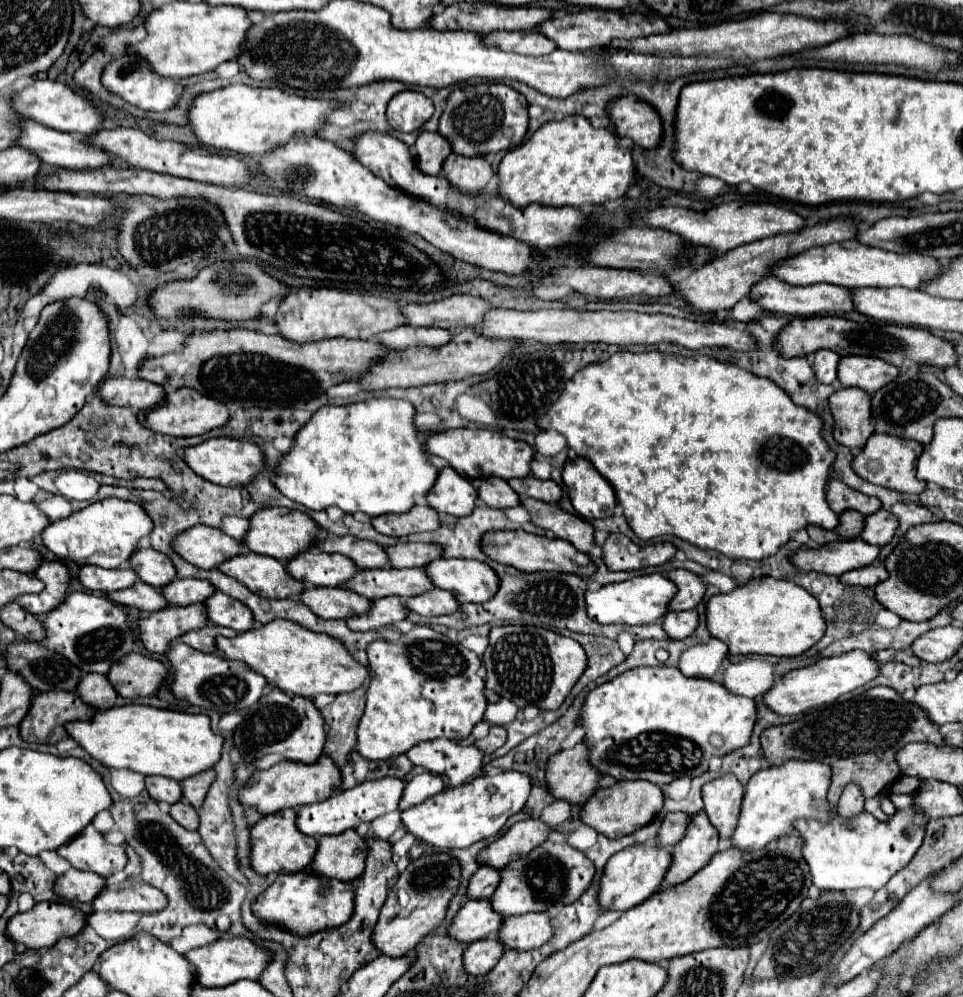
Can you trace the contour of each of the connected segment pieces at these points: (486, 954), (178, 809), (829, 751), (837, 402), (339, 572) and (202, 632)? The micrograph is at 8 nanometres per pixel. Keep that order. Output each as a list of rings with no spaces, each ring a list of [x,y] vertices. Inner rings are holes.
[[[497,938],[477,940],[477,942],[469,944],[463,952],[465,972],[471,976],[475,976],[475,974],[483,976],[497,964],[497,958],[501,958],[501,954],[503,954],[503,950],[501,950],[501,946],[497,946]]]
[[[175,802],[169,810],[171,818],[175,818],[175,822],[179,822],[185,830],[197,830],[197,812],[193,810],[193,806],[189,806],[187,802]]]
[[[875,686],[867,692],[863,692],[861,696],[855,696],[847,702],[839,702],[839,704],[833,704],[833,706],[827,706],[821,710],[813,710],[801,718],[803,720],[767,728],[761,734],[763,756],[769,762],[769,766],[781,766],[787,760],[819,760],[823,764],[829,764],[833,774],[831,774],[831,786],[829,786],[827,800],[831,806],[837,806],[839,796],[849,782],[859,784],[865,798],[873,798],[875,794],[879,794],[887,786],[891,786],[897,780],[897,776],[901,776],[899,766],[895,762],[895,754],[905,744],[909,744],[909,742],[943,744],[943,736],[939,734],[937,726],[931,726],[931,722],[925,718],[925,714],[921,714],[921,710],[917,710],[917,706],[913,706],[911,702],[905,702],[895,690],[889,690],[887,686]]]
[[[841,388],[829,396],[829,408],[833,414],[833,438],[851,448],[853,452],[863,450],[867,438],[873,434],[871,414],[869,414],[869,396],[857,388]]]
[[[307,550],[293,556],[285,568],[295,580],[303,584],[309,582],[311,586],[339,586],[353,578],[353,574],[359,570],[353,566],[353,562],[349,562],[349,558],[319,550]]]
[[[207,624],[205,628],[199,628],[199,630],[191,630],[187,634],[183,634],[179,640],[199,652],[213,652],[215,650],[215,638],[217,636],[235,636],[237,632],[235,630],[229,630],[229,628],[219,628],[219,626],[213,626],[213,624]]]

